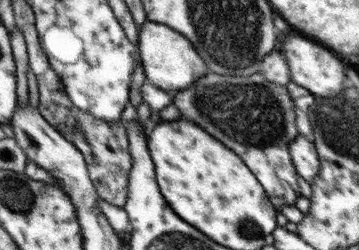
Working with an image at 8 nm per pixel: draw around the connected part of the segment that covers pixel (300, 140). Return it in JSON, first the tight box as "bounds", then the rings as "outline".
{"bounds":[288,135,320,184],"outline":[[[298,135],[289,144],[288,149],[296,172],[310,184],[320,171],[320,158],[313,142],[309,142],[307,138]]]}

